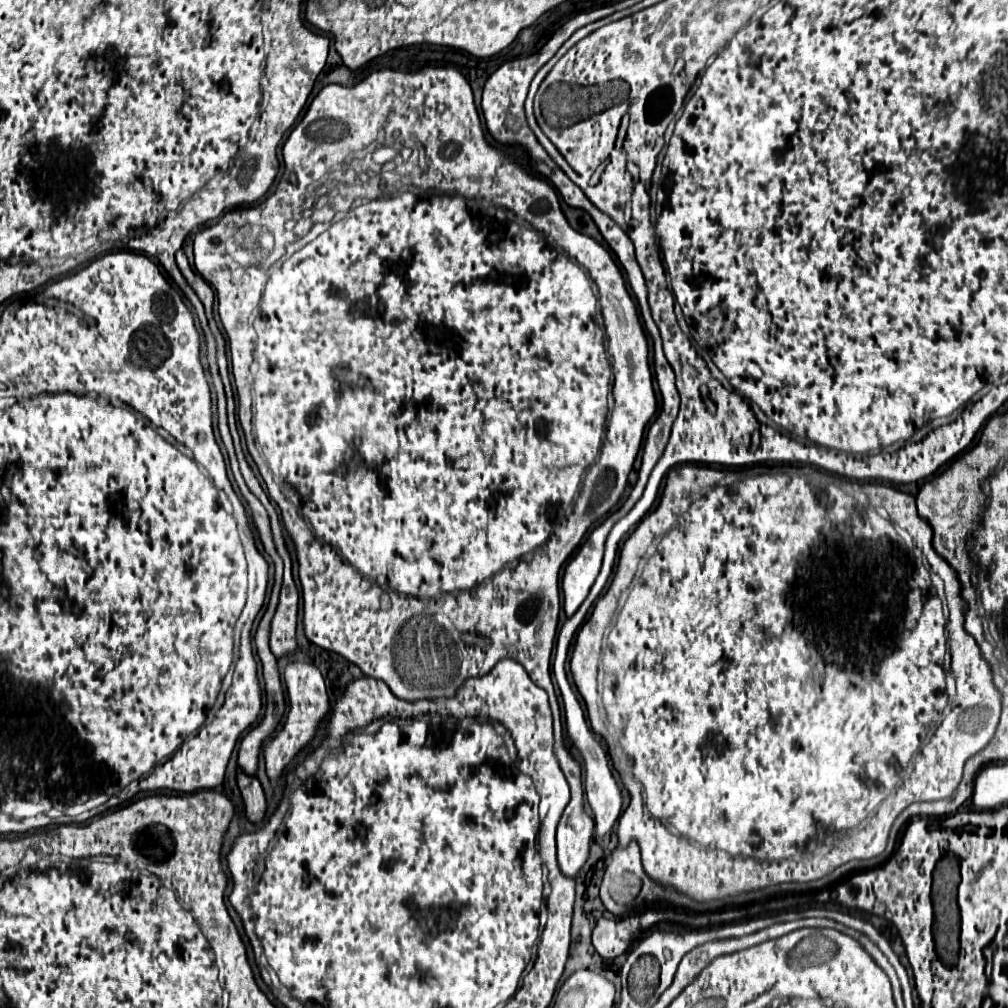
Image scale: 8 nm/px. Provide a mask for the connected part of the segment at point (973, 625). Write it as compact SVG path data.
M968 605L968 623L966 623L966 631L976 639L976 643L980 643L980 639L984 639L982 635L982 623L976 615L976 607Z

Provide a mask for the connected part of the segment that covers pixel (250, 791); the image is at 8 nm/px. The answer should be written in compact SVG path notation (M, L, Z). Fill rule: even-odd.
M238 769L236 781L238 781L240 793L242 793L244 803L246 803L246 815L248 815L248 819L254 821L254 823L262 821L264 811L266 811L266 799L264 799L264 791L260 787L260 781L254 775L242 773L242 769Z

